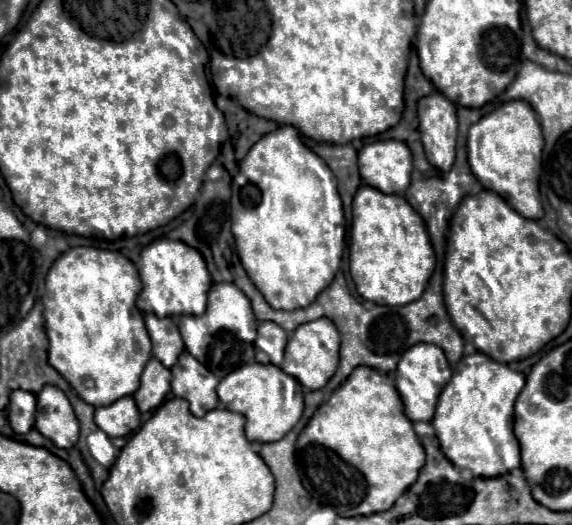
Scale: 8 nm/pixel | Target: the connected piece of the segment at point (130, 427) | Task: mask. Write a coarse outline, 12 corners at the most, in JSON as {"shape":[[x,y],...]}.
{"shape":[[131,396],[95,410],[95,424],[109,438],[139,426]]}

